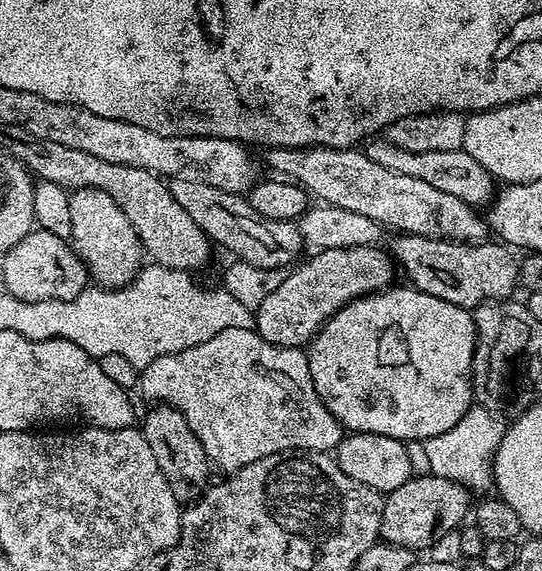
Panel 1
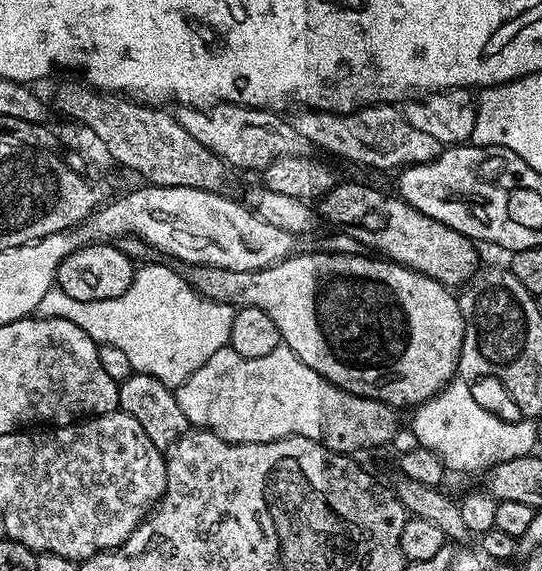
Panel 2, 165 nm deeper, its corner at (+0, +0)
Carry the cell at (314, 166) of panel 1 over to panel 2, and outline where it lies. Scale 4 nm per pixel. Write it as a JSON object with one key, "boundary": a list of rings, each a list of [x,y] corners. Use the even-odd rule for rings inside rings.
{"boundary":[[[214,104],[210,108],[180,106],[175,109],[176,121],[206,150],[210,150],[225,165],[262,170],[274,158],[309,155],[310,145],[294,130],[289,119],[283,120],[279,111],[266,108],[247,108],[245,104]]]}

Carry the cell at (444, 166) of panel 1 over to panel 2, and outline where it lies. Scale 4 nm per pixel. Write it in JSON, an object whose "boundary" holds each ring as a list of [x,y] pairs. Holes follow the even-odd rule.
{"boundary":[[[371,104],[357,112],[318,112],[300,110],[291,123],[313,149],[321,148],[334,156],[341,156],[352,164],[365,164],[368,168],[408,168],[411,164],[425,164],[438,158],[442,145],[430,134],[410,126],[403,111],[390,104]]]}

